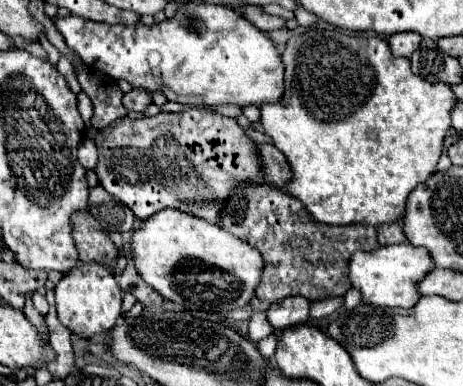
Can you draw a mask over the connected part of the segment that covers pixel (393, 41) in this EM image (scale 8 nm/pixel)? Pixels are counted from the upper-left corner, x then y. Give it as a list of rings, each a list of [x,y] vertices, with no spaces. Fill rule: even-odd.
[[[399,32],[399,34],[391,34],[387,38],[387,42],[391,46],[393,56],[409,58],[417,50],[417,46],[421,44],[421,36],[415,32]]]

